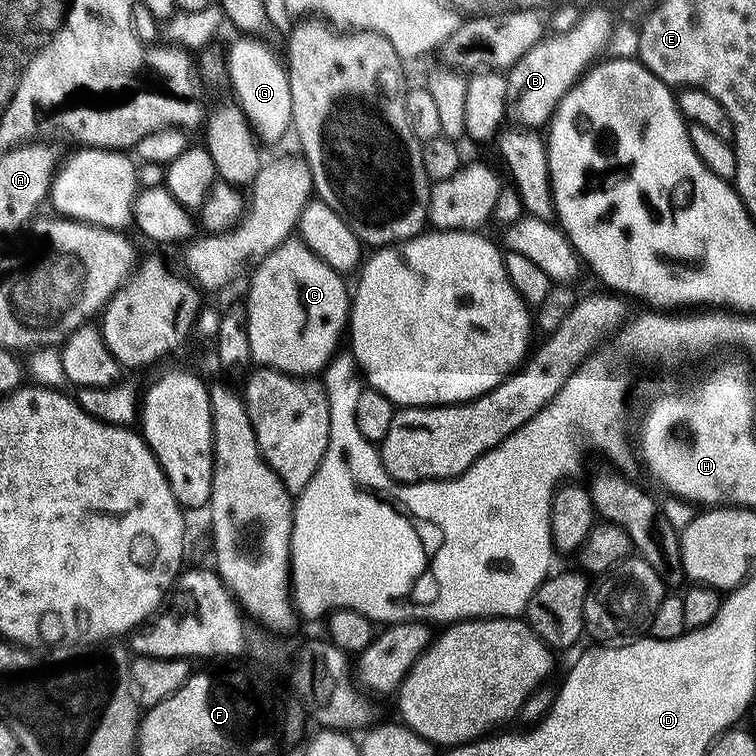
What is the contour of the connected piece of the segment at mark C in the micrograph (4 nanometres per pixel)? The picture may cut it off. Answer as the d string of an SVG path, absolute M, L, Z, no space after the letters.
M289 238L278 245L251 273L252 285L248 288L248 314L251 363L265 368L275 368L290 376L315 377L323 373L324 367L332 361L341 347L348 326L350 311L350 288L344 285L345 277L335 272L314 250L307 248L298 238Z

